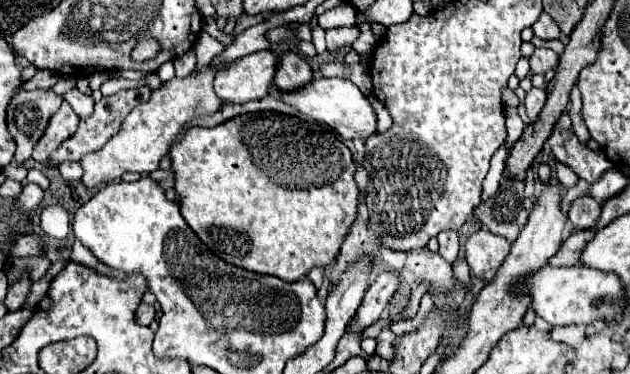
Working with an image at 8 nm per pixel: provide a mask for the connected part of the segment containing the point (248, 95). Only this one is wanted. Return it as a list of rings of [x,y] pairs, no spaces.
[[[271,50],[243,56],[215,76],[215,92],[227,102],[247,102],[265,98],[271,92],[279,58]]]

